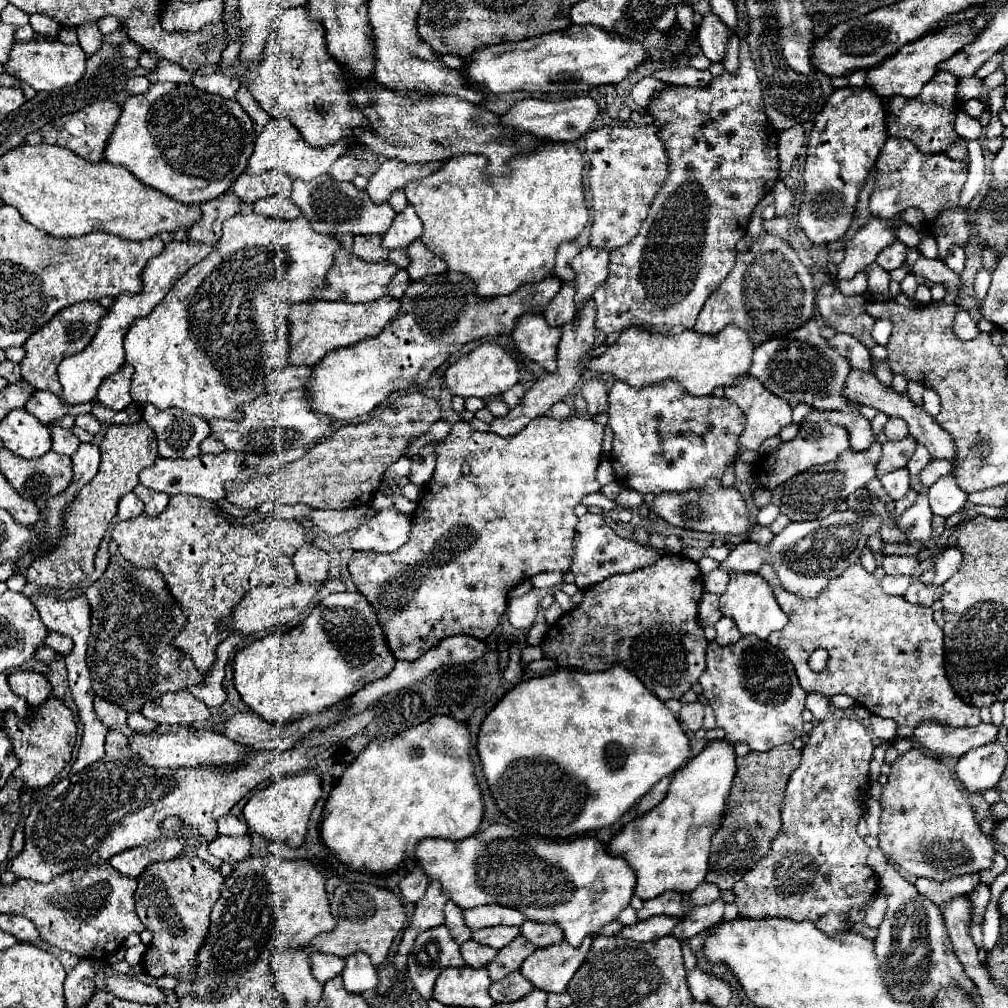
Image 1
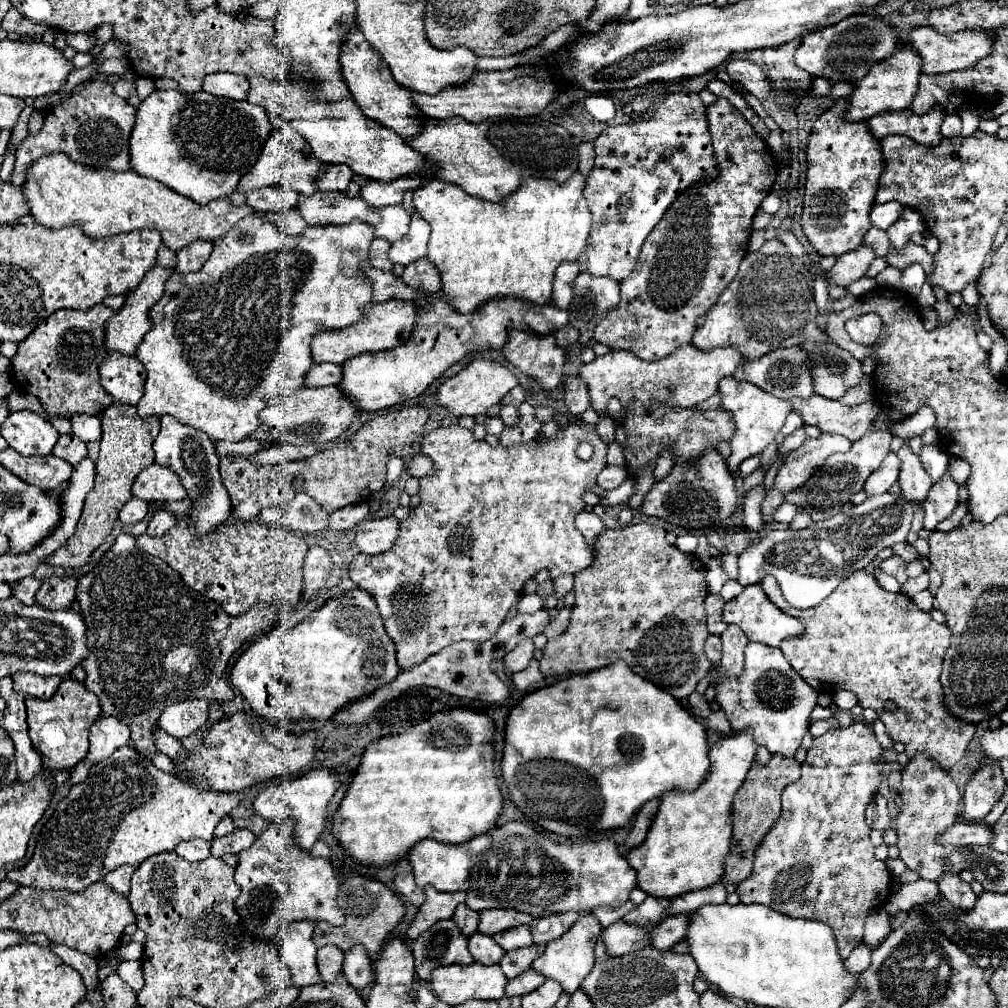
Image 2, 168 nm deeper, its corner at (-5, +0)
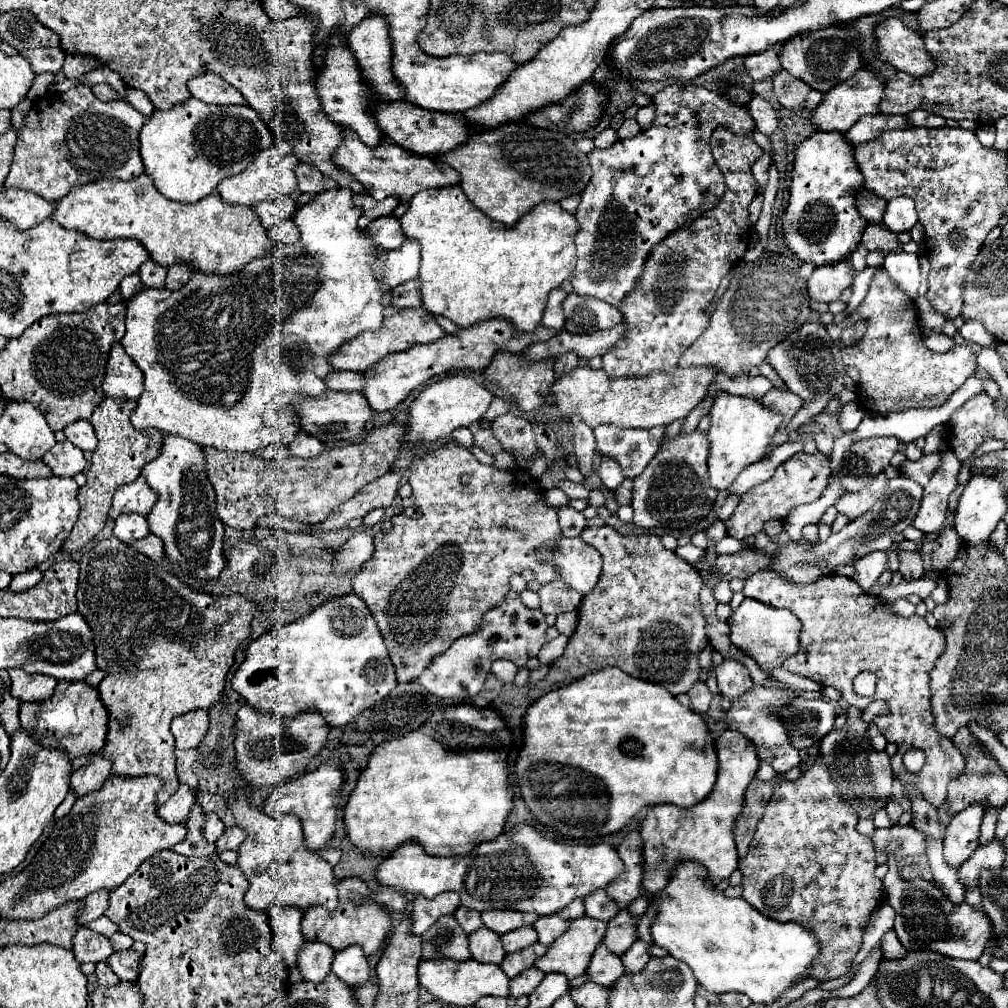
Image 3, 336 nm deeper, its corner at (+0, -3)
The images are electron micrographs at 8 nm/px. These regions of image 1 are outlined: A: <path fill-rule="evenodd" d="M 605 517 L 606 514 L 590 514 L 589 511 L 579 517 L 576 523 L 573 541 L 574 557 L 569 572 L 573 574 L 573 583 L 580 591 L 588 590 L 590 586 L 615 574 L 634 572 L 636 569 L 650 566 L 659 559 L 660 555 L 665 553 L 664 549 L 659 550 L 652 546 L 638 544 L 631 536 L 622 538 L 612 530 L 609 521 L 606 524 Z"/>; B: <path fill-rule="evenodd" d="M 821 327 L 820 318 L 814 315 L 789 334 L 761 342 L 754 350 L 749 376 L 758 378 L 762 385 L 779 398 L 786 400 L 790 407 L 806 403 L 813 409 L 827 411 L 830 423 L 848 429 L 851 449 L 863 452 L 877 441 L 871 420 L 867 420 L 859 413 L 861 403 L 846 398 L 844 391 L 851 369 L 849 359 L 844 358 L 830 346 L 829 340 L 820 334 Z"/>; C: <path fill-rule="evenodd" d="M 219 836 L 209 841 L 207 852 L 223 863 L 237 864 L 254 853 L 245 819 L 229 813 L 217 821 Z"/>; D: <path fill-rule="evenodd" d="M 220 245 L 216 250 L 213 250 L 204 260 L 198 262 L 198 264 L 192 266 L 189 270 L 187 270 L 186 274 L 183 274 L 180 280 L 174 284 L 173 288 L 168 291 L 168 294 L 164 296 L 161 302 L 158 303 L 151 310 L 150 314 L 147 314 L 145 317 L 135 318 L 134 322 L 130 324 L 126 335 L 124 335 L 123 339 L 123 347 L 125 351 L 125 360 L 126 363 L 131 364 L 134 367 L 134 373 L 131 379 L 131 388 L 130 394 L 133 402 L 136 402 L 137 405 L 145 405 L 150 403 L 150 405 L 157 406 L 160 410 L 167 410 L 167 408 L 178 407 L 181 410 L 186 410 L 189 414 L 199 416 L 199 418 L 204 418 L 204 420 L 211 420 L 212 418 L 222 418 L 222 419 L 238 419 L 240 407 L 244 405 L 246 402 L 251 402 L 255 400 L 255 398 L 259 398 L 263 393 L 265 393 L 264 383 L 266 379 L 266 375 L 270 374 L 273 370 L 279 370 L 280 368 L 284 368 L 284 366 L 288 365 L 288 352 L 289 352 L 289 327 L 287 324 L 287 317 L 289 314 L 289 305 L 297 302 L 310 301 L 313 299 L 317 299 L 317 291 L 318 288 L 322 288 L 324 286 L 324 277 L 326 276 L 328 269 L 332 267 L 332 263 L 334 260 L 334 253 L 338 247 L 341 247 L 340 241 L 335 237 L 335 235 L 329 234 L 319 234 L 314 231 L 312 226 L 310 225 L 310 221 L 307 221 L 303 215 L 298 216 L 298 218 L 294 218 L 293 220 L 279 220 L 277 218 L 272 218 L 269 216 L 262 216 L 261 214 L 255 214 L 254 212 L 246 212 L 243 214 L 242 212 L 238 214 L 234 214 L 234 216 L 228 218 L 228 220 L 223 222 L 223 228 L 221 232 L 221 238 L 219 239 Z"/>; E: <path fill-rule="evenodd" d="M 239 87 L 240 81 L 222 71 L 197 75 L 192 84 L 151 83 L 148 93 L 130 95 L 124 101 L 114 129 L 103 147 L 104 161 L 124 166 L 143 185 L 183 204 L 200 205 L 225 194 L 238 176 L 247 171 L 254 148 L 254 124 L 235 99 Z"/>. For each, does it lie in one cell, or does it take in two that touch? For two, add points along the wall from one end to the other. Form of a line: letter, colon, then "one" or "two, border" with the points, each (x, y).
A: one
B: two, border (827, 411), (843, 412), (858, 413)
C: two, border (248, 834), (237, 836), (219, 835)
D: one
E: two, border (191, 84), (204, 91), (234, 99)

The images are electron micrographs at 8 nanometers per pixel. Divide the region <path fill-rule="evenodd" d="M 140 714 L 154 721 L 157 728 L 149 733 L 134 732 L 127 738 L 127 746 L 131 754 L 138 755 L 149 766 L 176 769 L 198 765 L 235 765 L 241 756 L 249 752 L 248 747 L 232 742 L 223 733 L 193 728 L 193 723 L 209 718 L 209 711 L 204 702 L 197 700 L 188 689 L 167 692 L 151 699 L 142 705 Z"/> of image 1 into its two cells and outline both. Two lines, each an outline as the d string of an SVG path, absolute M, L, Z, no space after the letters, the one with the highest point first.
M188 689L167 692L159 695L159 698L151 699L142 705L140 714L154 721L156 725L183 725L186 727L209 718L208 707L190 694Z
M157 725L149 733L134 732L127 738L131 754L138 755L145 764L157 768L176 769L198 765L235 765L249 748L232 742L223 733L209 732L183 725Z

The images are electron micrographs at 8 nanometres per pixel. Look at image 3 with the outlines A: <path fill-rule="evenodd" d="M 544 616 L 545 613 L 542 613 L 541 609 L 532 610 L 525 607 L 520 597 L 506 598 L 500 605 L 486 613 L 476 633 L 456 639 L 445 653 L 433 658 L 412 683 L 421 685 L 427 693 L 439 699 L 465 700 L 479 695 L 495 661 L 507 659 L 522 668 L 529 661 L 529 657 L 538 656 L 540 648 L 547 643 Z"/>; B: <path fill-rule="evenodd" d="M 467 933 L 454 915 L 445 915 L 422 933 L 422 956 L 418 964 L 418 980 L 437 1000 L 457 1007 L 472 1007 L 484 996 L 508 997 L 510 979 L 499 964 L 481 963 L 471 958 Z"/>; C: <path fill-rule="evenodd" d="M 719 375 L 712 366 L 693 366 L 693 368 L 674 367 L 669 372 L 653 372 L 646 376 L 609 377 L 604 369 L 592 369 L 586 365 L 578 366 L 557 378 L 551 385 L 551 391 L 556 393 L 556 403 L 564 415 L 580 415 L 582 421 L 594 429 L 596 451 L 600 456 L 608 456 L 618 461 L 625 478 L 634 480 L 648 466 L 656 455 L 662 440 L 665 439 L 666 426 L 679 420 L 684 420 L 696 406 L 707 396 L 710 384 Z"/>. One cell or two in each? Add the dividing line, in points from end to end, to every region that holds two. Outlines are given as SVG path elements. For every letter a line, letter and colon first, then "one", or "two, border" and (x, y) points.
A: one
B: two, border (470, 958), (454, 960), (446, 957), (421, 960)
C: two, border (665, 426), (658, 424), (650, 428), (633, 428), (603, 423), (594, 429)

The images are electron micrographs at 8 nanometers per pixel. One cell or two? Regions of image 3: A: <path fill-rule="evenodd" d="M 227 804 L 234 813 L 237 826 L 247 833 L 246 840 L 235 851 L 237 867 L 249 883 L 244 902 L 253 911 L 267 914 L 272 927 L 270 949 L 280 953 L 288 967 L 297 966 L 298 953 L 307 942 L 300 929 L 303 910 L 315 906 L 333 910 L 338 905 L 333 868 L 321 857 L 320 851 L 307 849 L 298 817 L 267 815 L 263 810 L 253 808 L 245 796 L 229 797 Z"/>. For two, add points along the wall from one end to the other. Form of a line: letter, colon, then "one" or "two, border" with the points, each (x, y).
A: two, border (302, 910), (295, 906), (276, 903), (268, 909), (267, 914)

